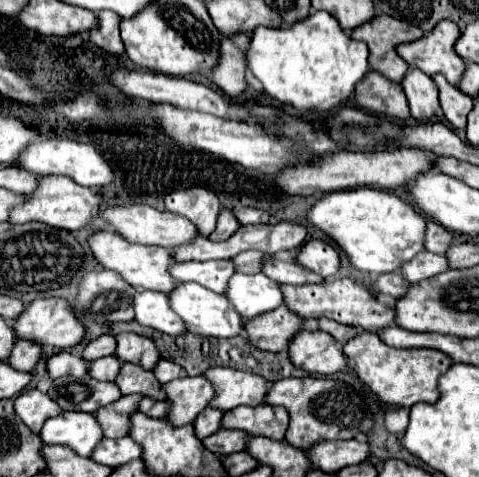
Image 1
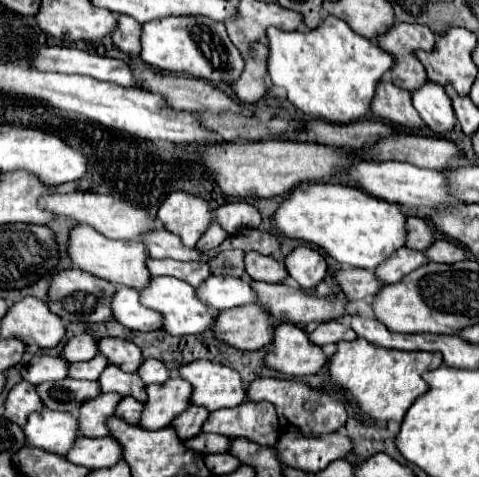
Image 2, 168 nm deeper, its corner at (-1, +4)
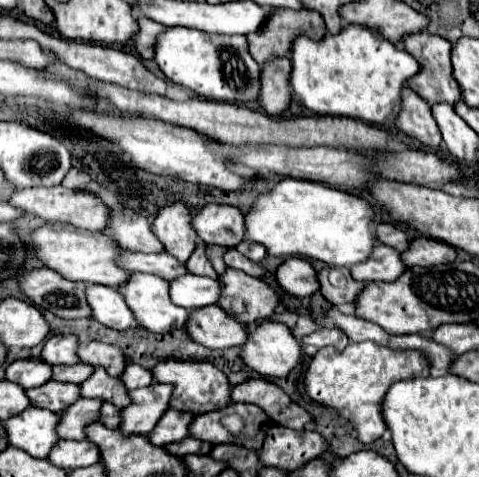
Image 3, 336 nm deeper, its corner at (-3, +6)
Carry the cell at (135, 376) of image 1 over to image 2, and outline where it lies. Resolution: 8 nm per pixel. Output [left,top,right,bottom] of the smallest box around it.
[98,364,146,402]

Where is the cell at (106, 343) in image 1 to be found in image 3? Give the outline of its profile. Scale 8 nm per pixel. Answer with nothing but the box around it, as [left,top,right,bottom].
[42,336,78,366]

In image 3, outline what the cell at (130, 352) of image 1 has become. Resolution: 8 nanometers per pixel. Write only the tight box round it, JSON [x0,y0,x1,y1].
[78,340,128,376]

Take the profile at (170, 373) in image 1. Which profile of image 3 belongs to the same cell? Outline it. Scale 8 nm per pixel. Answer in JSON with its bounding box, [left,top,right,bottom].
[122,364,154,390]

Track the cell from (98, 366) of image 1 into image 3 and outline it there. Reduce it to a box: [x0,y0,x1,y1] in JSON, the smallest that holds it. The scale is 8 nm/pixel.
[52,362,94,382]

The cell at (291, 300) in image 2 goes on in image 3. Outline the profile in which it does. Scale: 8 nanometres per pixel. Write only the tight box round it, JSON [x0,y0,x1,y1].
[218,268,280,322]

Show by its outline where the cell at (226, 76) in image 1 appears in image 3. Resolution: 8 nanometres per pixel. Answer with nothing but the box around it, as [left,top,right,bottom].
[258,56,292,116]

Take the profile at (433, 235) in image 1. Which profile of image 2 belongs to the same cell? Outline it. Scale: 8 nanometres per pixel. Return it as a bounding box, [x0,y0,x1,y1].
[406,216,434,250]

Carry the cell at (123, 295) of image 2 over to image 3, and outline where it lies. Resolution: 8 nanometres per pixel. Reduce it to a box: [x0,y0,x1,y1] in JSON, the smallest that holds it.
[86,284,138,330]

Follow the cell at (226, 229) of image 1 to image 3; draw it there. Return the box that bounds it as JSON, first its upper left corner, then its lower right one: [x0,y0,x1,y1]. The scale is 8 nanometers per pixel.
[186,242,218,278]

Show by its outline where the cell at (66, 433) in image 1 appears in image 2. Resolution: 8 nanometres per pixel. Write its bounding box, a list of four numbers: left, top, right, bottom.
[24,408,78,456]

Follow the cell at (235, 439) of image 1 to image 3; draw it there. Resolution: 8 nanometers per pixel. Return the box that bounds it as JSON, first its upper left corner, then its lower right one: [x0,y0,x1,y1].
[166,436,212,458]

